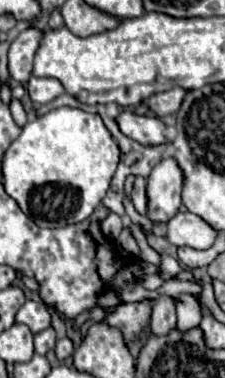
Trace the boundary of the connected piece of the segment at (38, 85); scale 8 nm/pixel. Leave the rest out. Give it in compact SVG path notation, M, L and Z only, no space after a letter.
M31 76L29 82L27 82L27 92L29 92L33 102L47 104L53 98L61 96L65 90L63 90L63 84L59 84L59 80L55 80L55 78L35 78L35 76Z

